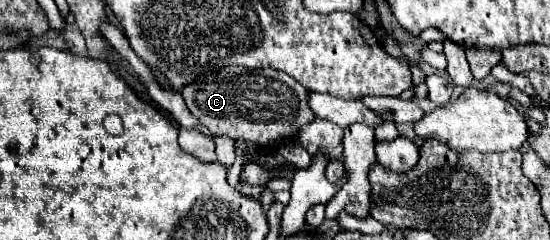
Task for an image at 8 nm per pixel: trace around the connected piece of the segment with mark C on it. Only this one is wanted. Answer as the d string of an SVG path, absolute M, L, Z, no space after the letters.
M222 67L182 89L190 113L214 135L252 141L260 147L294 139L296 131L314 119L306 105L306 93L308 91L284 71L246 67Z

